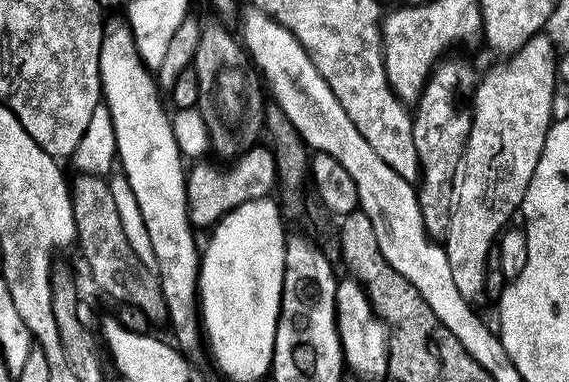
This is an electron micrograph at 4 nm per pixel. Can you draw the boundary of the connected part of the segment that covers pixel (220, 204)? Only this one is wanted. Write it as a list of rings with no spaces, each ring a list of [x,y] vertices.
[[[260,145],[250,147],[249,150],[236,156],[230,162],[233,163],[230,167],[216,167],[213,163],[201,161],[188,168],[186,205],[189,211],[189,221],[194,228],[212,228],[218,219],[239,205],[274,194],[273,186],[276,188],[279,183],[277,162],[274,159],[274,152],[268,146],[266,147],[260,147]]]

